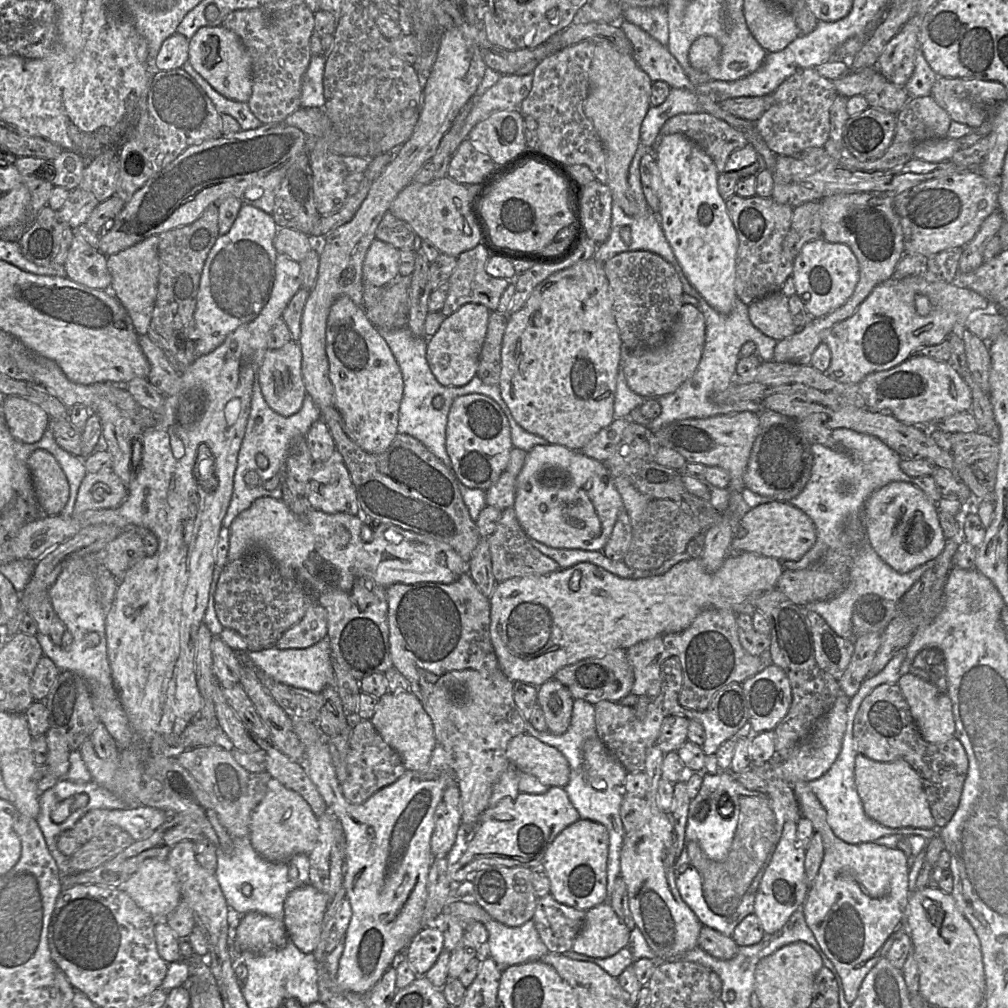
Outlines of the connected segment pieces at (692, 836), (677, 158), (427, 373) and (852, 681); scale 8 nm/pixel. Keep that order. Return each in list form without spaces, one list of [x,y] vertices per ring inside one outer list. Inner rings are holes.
[[[719,770],[716,773],[702,772],[702,774],[703,781],[700,791],[690,802],[685,837],[687,838],[687,843],[695,841],[710,859],[719,861],[726,857],[735,837],[740,813],[740,797],[757,796],[758,794],[766,793],[748,790],[734,778],[733,773],[729,770]],[[726,797],[732,802],[733,810],[731,815],[721,816],[719,805],[729,804],[723,803]]]
[[[678,133],[661,139],[655,158],[652,188],[659,200],[664,235],[689,282],[711,307],[728,314],[737,299],[734,283],[738,238],[718,191],[720,172],[701,147]]]
[[[408,328],[378,329],[378,331],[387,342],[402,373],[403,396],[399,407],[398,434],[407,434],[420,441],[447,467],[450,467],[450,459],[445,447],[448,413],[454,399],[467,394],[478,393],[486,395],[500,406],[510,425],[513,448],[527,452],[534,446],[548,444],[542,437],[525,431],[517,424],[503,400],[498,386],[483,383],[477,375],[469,383],[461,387],[446,387],[439,384],[432,374],[426,359],[428,338],[416,337]]]
[[[873,632],[854,639],[854,652],[843,676],[838,681],[842,693],[851,698],[869,677],[873,661],[881,645],[883,632]]]

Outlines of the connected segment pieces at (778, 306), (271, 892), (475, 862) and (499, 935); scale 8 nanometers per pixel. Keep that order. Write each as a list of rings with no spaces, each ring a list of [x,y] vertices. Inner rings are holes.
[[[774,292],[749,305],[753,325],[765,335],[780,341],[799,331],[789,308],[789,297]]]
[[[250,836],[232,838],[231,853],[216,849],[215,875],[226,902],[235,916],[259,912],[279,920],[284,916],[284,901],[294,889],[309,883],[309,860],[306,854],[296,854],[283,862],[270,862],[253,848]]]
[[[549,787],[542,794],[519,792],[515,797],[505,797],[481,814],[459,860],[449,865],[448,877],[462,883],[471,873],[488,865],[532,868],[541,864],[554,838],[579,818],[564,787]]]
[[[493,919],[487,920],[483,925],[488,932],[488,940],[482,951],[496,962],[501,972],[512,965],[539,960],[549,952],[532,919],[518,927],[509,927]]]

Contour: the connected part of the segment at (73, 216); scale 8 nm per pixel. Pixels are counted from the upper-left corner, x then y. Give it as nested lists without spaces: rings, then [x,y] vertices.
[[[76,188],[70,191],[68,199],[57,211],[58,216],[72,229],[85,224],[93,209],[99,204],[89,191]]]

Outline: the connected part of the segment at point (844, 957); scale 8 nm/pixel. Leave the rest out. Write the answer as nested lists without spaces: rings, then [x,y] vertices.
[[[799,781],[794,783],[792,785],[792,788],[797,798],[803,817],[811,821],[815,832],[818,832],[821,835],[824,846],[824,858],[821,867],[815,881],[810,886],[807,898],[802,906],[805,921],[808,927],[813,932],[821,949],[836,968],[843,983],[845,999],[848,1003],[852,1004],[857,998],[861,984],[869,971],[878,963],[879,960],[886,956],[891,945],[897,938],[905,933],[908,933],[907,908],[911,895],[911,891],[909,890],[909,858],[904,854],[903,851],[897,848],[890,848],[885,845],[877,844],[875,842],[863,842],[859,844],[849,844],[844,842],[833,833],[827,821],[826,811],[821,805],[820,801],[815,796],[815,794],[809,789],[808,783]]]

